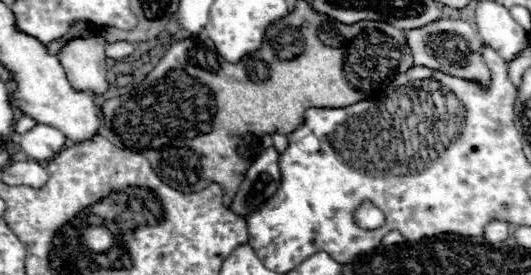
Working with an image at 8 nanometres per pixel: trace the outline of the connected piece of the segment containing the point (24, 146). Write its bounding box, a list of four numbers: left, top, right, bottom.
[19,124,67,162]

